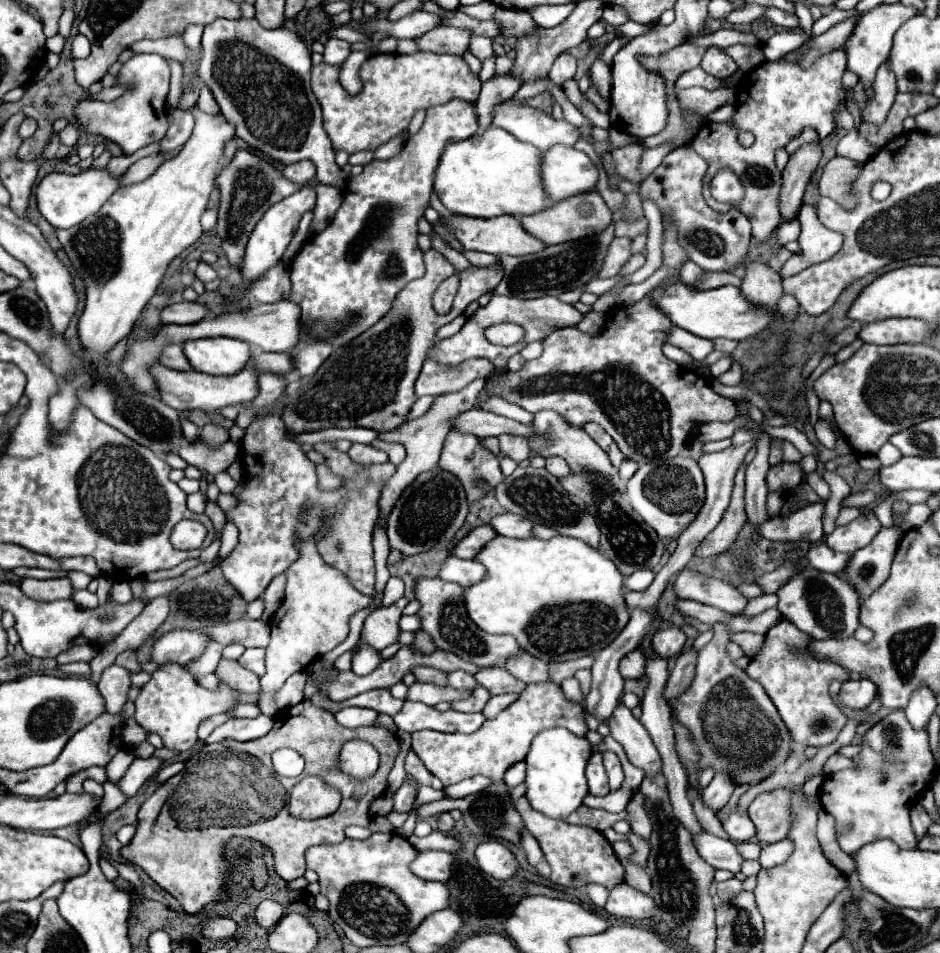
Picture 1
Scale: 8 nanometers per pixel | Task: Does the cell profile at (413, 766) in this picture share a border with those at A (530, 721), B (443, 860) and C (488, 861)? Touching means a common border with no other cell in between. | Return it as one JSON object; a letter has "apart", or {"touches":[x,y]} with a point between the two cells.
{"A":{"touches":[427,768]},"B":"apart","C":"apart"}

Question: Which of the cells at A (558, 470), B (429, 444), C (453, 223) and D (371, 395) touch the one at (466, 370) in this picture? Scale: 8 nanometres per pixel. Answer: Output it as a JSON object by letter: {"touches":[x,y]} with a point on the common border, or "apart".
{"A":"apart","B":{"touches":[462,387]},"C":"apart","D":{"touches":[417,378]}}

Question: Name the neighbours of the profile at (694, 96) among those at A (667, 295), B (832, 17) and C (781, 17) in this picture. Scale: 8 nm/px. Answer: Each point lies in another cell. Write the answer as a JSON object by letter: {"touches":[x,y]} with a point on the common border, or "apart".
{"A":"apart","B":{"touches":[735,95]},"C":"apart"}

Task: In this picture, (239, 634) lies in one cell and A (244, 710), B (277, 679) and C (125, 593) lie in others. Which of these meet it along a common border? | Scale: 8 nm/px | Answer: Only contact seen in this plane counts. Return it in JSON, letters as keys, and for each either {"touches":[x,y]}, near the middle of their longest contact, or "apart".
{"A":"apart","B":{"touches":[270,635]},"C":"apart"}

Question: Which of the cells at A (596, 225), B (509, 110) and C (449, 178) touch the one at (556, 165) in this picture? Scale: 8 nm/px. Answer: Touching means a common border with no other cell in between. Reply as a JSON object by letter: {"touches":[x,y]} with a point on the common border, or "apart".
{"A":{"touches":[572,195]},"B":{"touches":[554,146]},"C":{"touches":[541,179]}}

